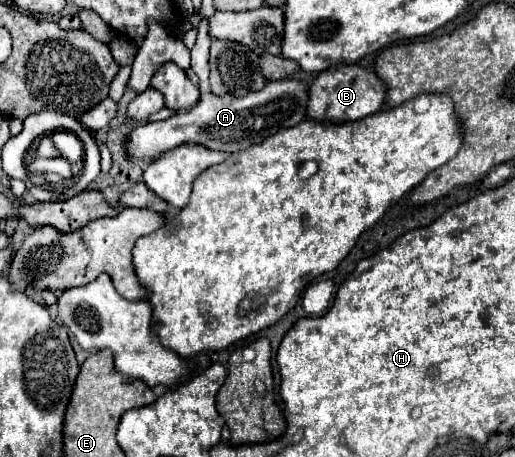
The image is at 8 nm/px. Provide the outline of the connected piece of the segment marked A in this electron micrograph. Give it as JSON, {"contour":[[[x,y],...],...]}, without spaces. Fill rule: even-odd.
{"contour":[[[201,20],[197,28],[197,42],[195,48],[191,50],[191,70],[199,78],[199,92],[201,98],[199,102],[187,110],[187,112],[175,112],[167,120],[159,122],[143,122],[137,124],[129,136],[127,136],[127,146],[125,154],[131,162],[141,162],[141,160],[157,160],[159,154],[173,150],[181,144],[201,144],[209,150],[219,150],[219,152],[241,152],[253,144],[263,142],[271,134],[279,132],[281,128],[291,128],[307,118],[307,104],[309,104],[309,84],[305,84],[299,78],[289,78],[289,80],[277,80],[277,82],[267,82],[263,90],[249,92],[247,96],[217,96],[211,94],[209,88],[209,44],[211,38],[207,38],[207,22]]]}

